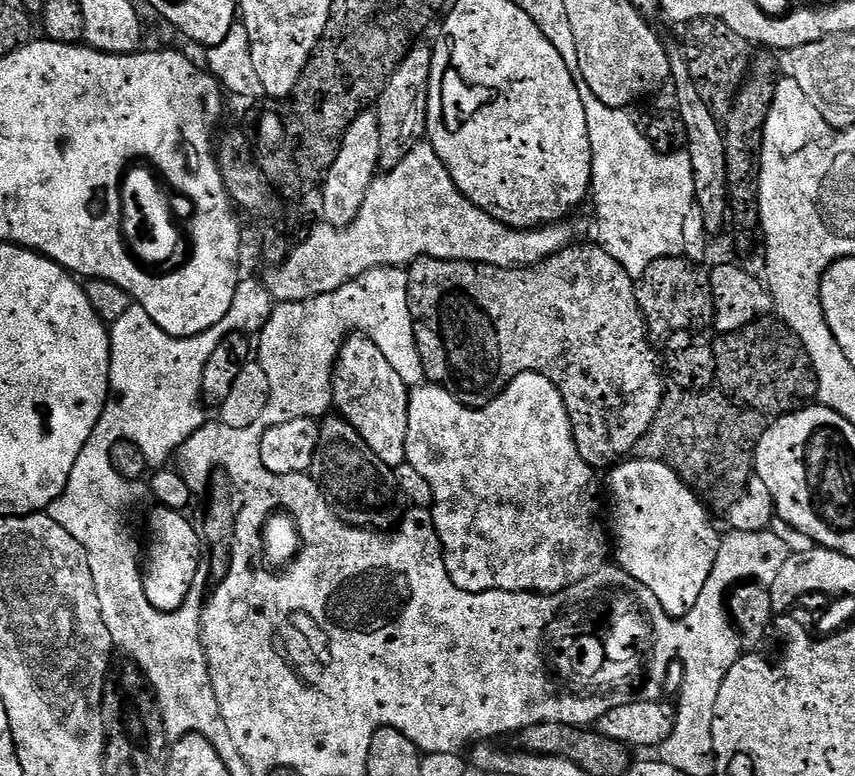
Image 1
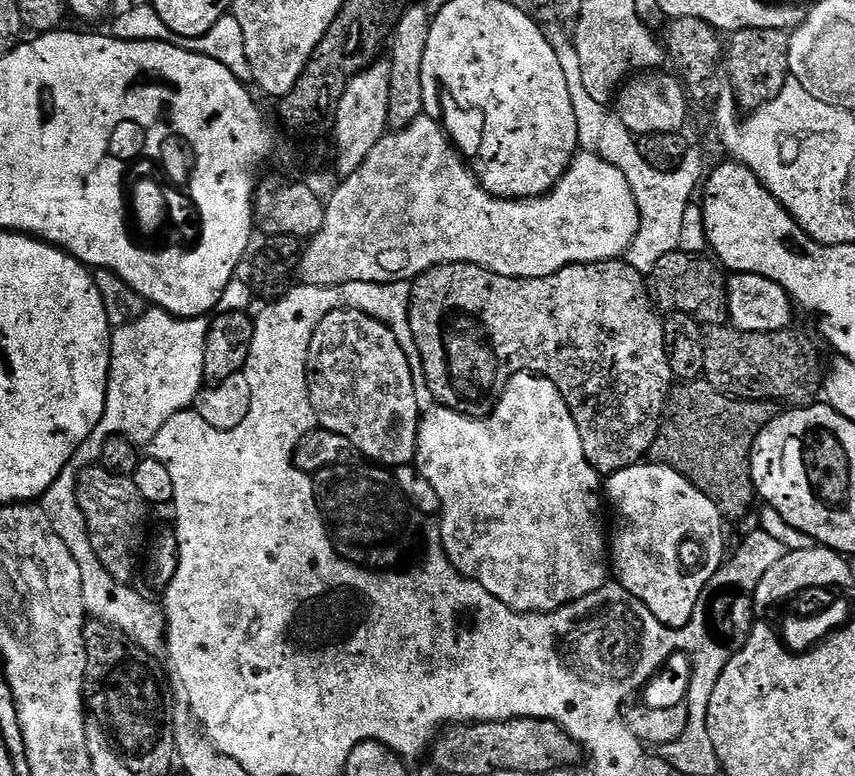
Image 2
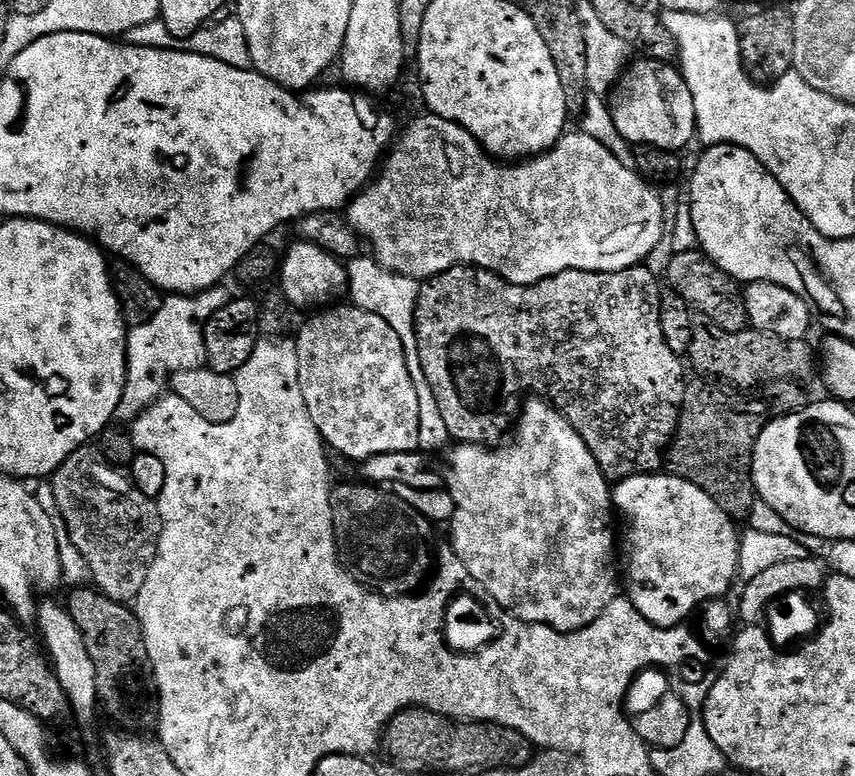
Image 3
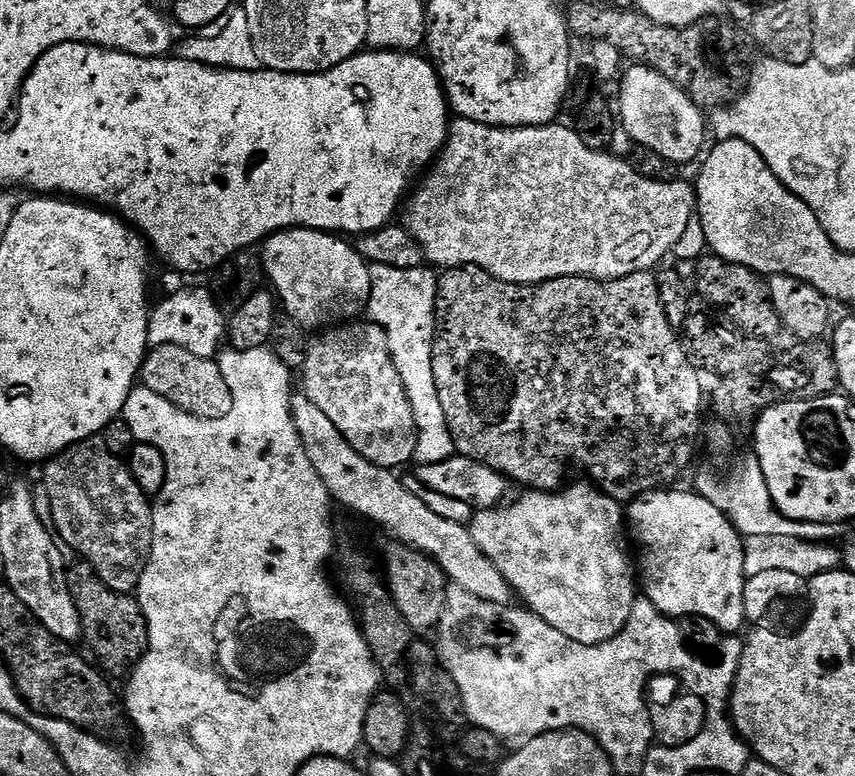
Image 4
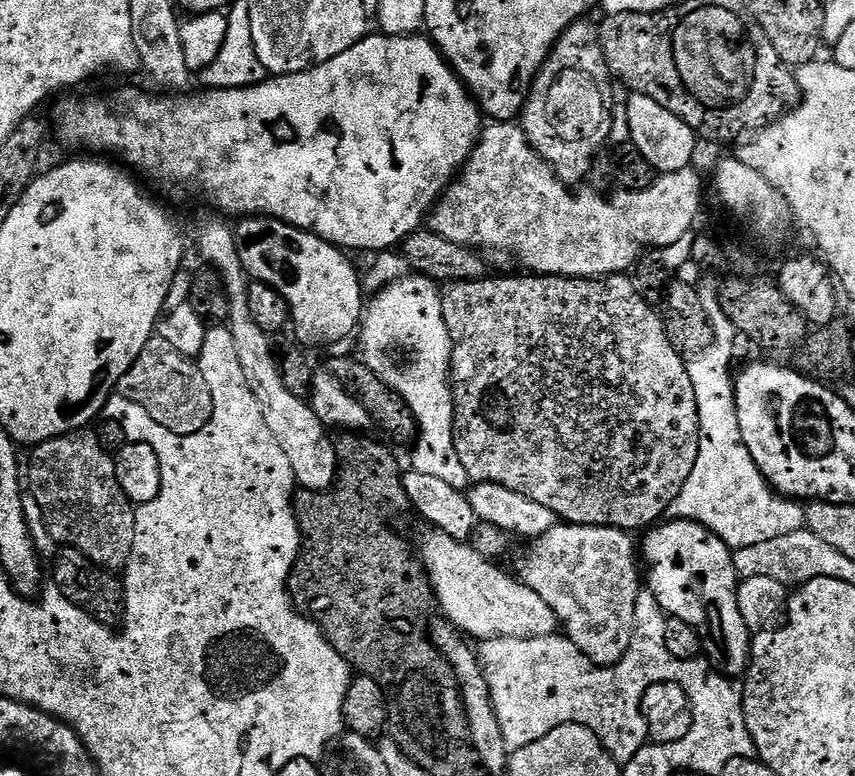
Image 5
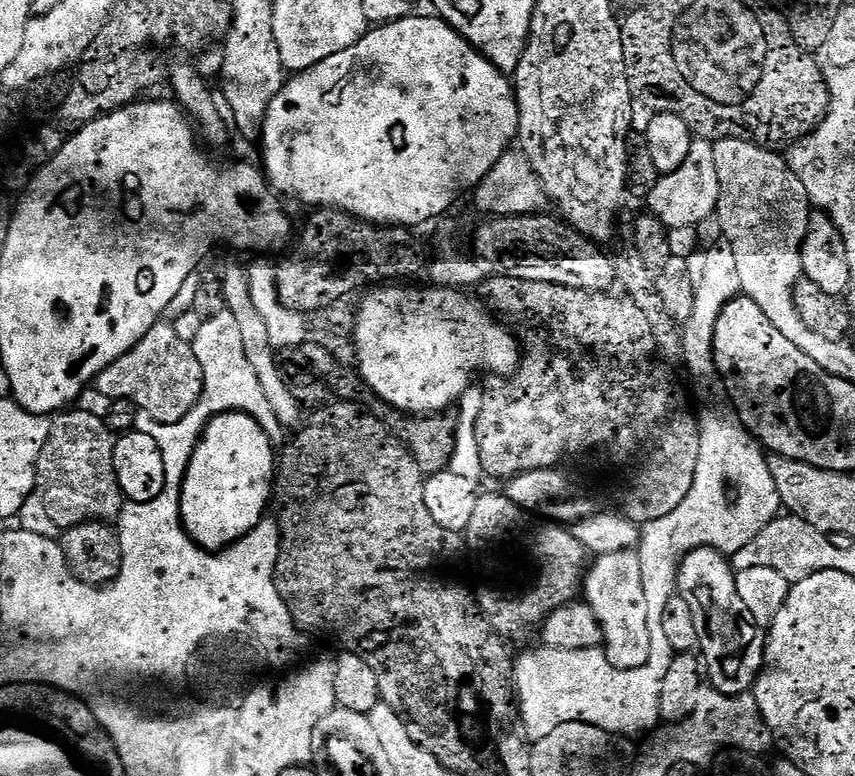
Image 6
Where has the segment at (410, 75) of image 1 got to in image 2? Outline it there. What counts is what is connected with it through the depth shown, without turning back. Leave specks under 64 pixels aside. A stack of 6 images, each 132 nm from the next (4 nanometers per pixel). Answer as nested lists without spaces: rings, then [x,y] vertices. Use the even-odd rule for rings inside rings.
[[[412,4],[396,20],[396,29],[391,29],[392,53],[386,56],[390,66],[390,112],[389,129],[410,126],[419,116],[425,115],[422,98],[422,58],[426,58],[426,42],[430,38],[433,13],[424,4]]]

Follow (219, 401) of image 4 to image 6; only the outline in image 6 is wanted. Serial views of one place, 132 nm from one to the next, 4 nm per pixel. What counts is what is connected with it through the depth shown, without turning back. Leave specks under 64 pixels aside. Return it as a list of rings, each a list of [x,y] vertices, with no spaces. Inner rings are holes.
[[[171,323],[156,324],[118,362],[97,376],[96,391],[111,400],[129,400],[143,415],[163,424],[179,424],[197,411],[204,392],[204,371],[190,344],[174,334]]]

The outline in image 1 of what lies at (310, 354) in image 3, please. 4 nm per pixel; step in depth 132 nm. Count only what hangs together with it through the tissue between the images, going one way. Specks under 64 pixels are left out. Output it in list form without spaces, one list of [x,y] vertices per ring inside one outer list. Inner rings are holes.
[[[352,334],[340,346],[332,370],[331,403],[335,411],[349,420],[361,438],[374,450],[389,470],[406,461],[406,422],[408,421],[409,385],[398,378],[394,366],[386,362],[382,350],[370,338]]]

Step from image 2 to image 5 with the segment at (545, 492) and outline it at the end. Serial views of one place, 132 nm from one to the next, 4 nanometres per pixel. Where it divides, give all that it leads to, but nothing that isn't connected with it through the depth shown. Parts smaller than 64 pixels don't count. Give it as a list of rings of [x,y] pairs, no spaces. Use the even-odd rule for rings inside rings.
[[[558,522],[531,541],[532,549],[524,560],[524,583],[554,610],[563,631],[574,642],[574,646],[578,646],[578,650],[601,666],[619,662],[628,652],[634,634],[636,603],[642,587],[642,564],[638,559],[637,541],[635,544],[632,540],[635,539],[622,528]]]

